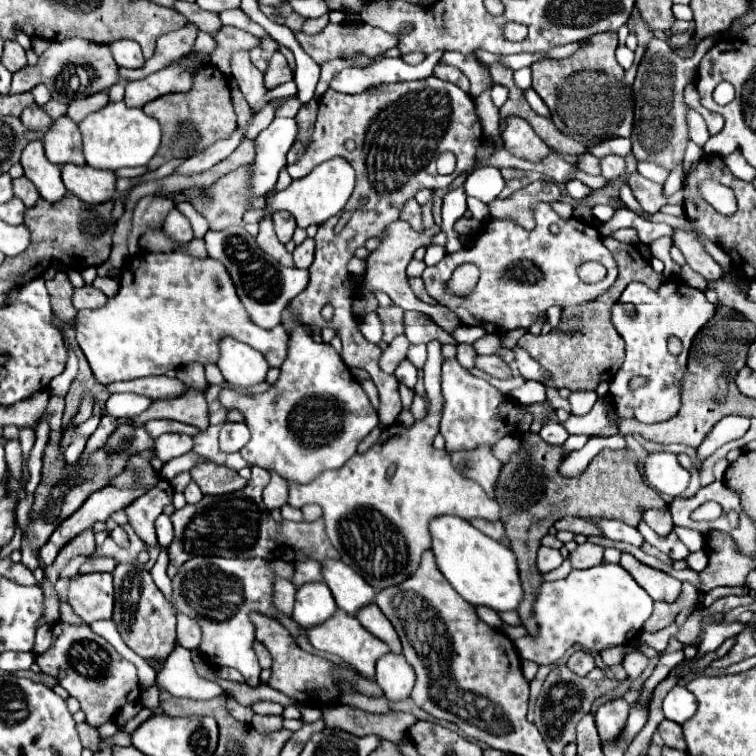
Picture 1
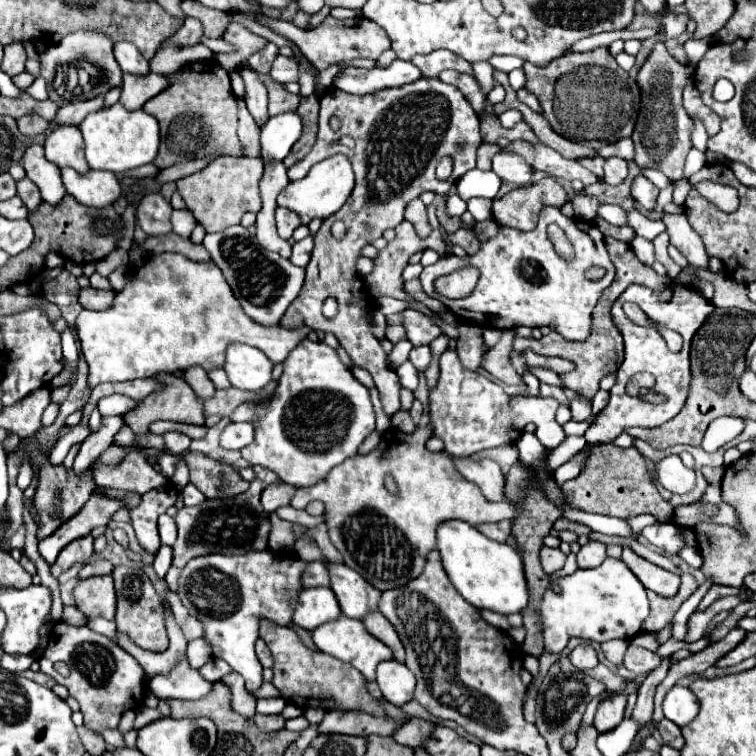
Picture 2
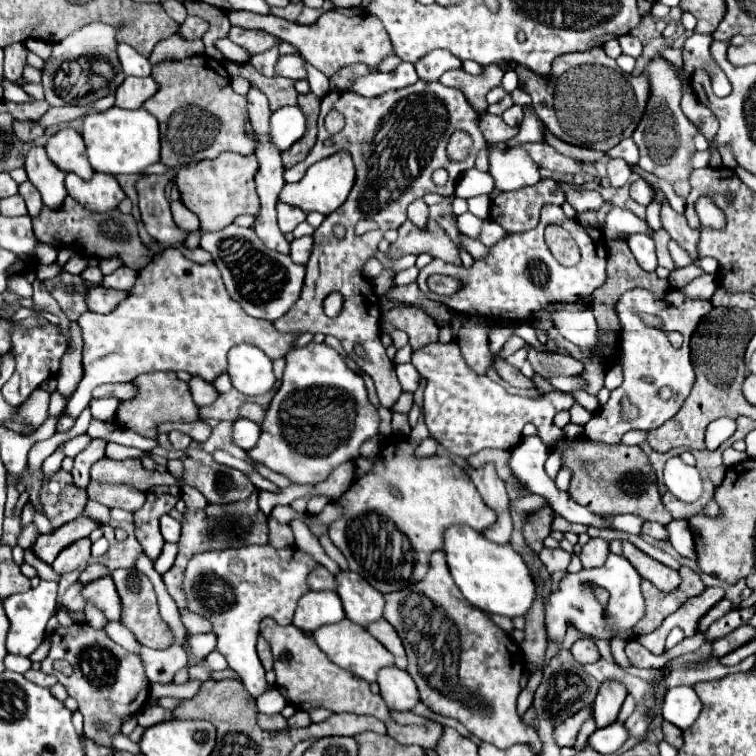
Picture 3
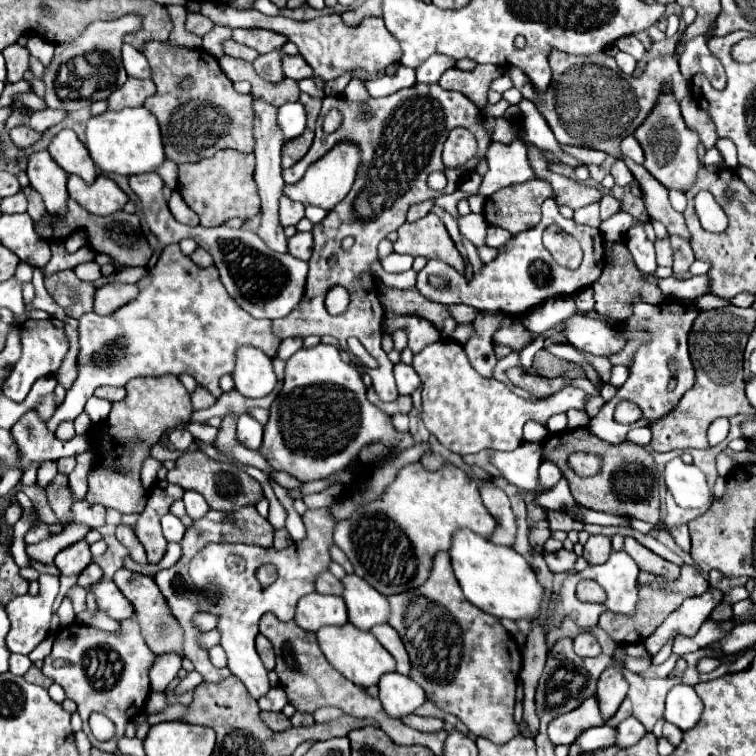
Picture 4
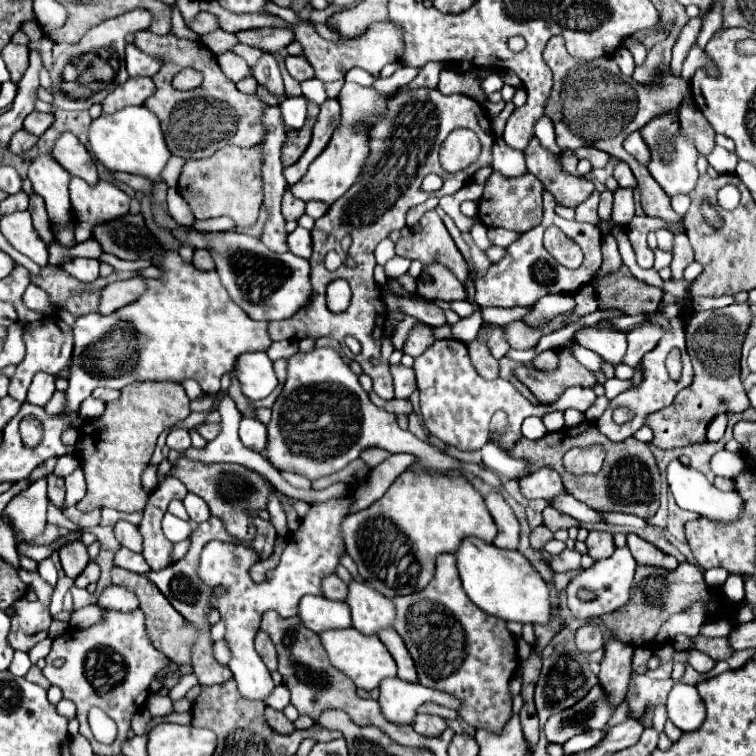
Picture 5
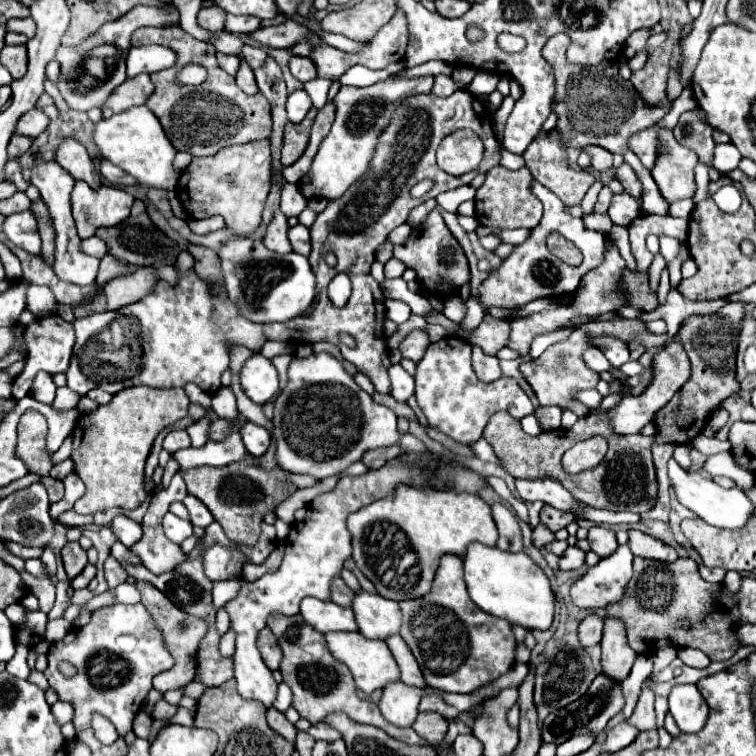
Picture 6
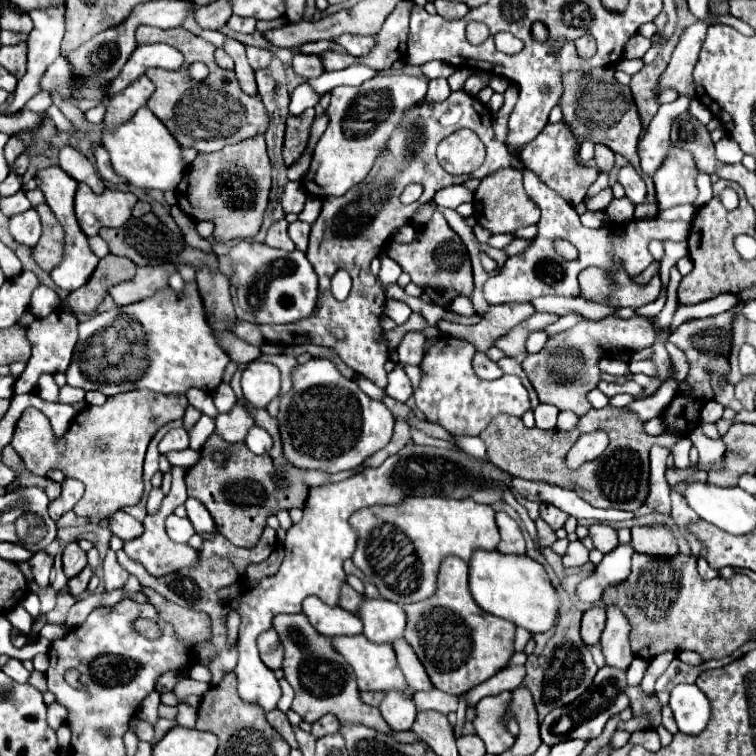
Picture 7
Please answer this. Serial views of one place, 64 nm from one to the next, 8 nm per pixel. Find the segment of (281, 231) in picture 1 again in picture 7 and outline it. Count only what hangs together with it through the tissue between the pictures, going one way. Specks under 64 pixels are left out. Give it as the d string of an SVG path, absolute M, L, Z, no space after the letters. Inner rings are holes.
M288 182L288 184L284 186L282 198L280 198L280 202L282 202L282 210L284 210L286 214L290 214L290 212L300 214L302 208L304 208L306 198L308 198L308 194L306 194L306 190L302 188L300 182Z

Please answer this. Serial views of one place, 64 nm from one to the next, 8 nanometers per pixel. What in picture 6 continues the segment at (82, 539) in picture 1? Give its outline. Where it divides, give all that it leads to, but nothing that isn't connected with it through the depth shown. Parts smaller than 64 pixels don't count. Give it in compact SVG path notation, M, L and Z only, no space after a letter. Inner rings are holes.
M68 542L64 548L62 548L62 562L64 562L64 568L66 568L66 574L68 578L76 578L84 566L88 564L88 558L86 558L86 550L80 548L78 542Z

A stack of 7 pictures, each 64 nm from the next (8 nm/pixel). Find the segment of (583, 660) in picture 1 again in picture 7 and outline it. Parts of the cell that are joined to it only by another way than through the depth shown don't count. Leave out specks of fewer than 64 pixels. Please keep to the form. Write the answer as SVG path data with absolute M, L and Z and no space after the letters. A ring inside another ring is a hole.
M590 608L584 612L582 616L582 626L580 626L580 634L586 646L592 646L596 642L600 642L600 634L604 630L604 622L606 622L606 612L602 608Z

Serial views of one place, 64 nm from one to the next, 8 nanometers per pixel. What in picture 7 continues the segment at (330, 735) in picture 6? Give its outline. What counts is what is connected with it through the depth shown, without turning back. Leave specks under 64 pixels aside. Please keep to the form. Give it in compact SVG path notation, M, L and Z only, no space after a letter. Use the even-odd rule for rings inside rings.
M326 714L324 718L320 718L318 722L312 724L312 734L316 734L316 738L336 734L336 732L338 732L338 718L332 714Z

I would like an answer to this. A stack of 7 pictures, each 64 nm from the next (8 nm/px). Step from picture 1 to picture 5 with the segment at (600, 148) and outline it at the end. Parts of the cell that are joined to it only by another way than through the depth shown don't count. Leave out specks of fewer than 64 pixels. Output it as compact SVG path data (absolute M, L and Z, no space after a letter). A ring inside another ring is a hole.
M632 132L626 140L624 140L624 150L628 154L632 154L640 164L648 164L648 146L644 140L640 140L638 132Z

